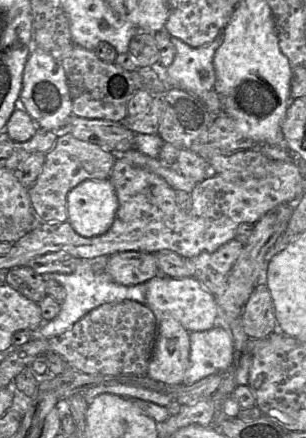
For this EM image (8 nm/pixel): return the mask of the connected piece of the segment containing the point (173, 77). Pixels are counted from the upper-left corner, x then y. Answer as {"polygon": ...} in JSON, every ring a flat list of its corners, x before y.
{"polygon":[[220,34,203,46,191,47,180,39,171,37,175,47,175,57,166,68,169,87,181,87,203,102,203,96,214,89,213,57,221,39]]}

